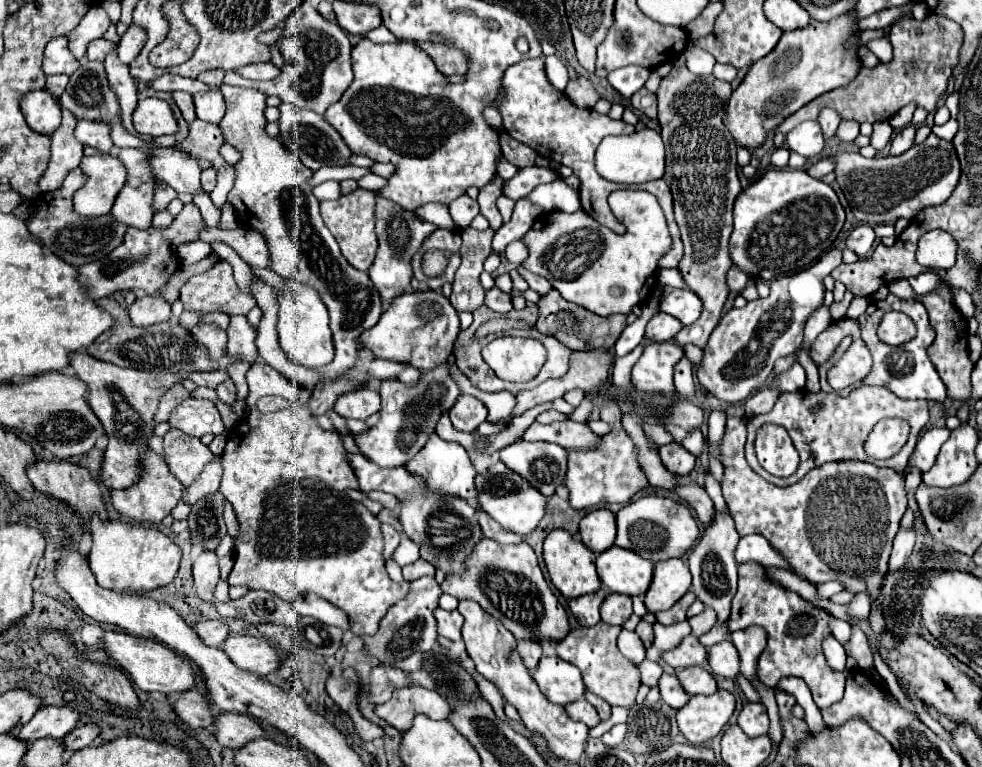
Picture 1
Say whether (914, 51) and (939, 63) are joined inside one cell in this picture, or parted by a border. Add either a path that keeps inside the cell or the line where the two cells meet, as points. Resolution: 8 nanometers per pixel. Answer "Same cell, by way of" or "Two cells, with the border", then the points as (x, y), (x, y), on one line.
Same cell, by way of (927, 57)

